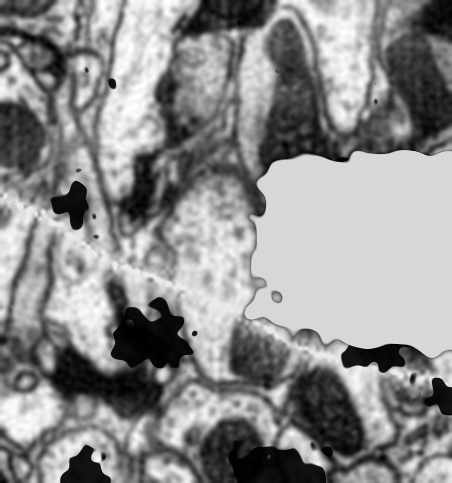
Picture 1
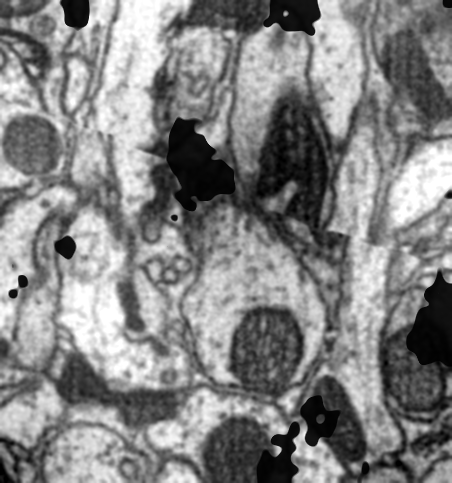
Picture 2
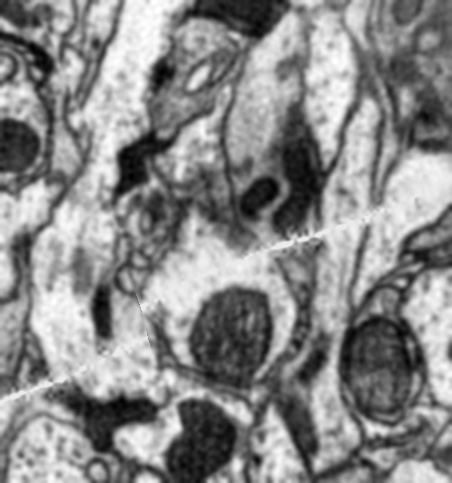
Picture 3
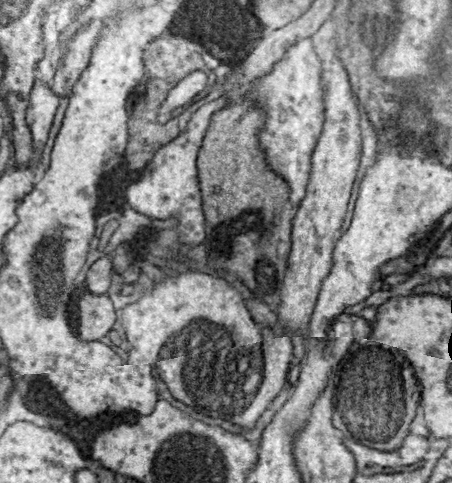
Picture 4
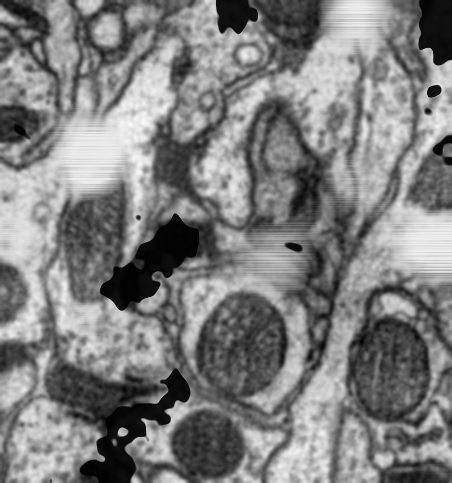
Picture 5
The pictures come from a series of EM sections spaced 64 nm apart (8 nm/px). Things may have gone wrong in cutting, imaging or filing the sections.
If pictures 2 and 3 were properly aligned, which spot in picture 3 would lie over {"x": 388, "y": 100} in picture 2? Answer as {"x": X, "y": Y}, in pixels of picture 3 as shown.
{"x": 384, "y": 111}

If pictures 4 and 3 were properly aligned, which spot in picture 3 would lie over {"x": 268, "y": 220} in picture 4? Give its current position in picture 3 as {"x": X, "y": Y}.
{"x": 293, "y": 196}

